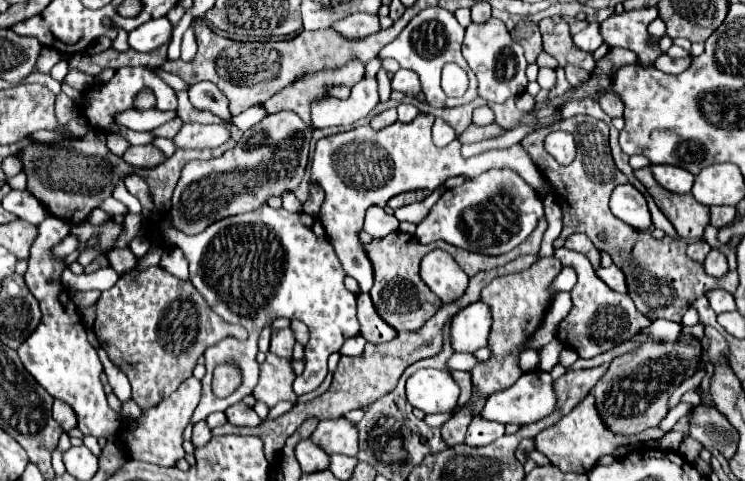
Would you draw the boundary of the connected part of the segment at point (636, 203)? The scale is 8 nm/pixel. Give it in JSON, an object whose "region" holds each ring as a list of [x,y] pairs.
{"region":[[[631,183],[619,185],[611,193],[611,211],[617,219],[623,219],[627,225],[639,231],[647,231],[651,227],[647,201]]]}

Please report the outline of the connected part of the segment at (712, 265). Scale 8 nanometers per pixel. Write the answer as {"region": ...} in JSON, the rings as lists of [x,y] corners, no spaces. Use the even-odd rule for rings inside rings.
{"region":[[[711,249],[711,253],[705,259],[705,271],[711,277],[723,277],[727,273],[727,259],[723,253],[719,253],[717,249]]]}

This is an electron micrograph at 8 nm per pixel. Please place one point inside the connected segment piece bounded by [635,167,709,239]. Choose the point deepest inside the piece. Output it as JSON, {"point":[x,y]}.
{"point":[689,218]}

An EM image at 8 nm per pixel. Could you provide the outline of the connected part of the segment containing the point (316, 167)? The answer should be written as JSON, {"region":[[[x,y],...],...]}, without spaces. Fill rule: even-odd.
{"region":[[[421,113],[413,123],[397,121],[381,131],[363,125],[317,141],[315,155],[311,161],[311,183],[317,183],[317,187],[321,187],[325,193],[319,221],[323,223],[327,239],[329,243],[333,243],[333,249],[337,251],[337,259],[341,259],[345,273],[359,283],[359,293],[367,293],[373,285],[373,267],[357,237],[357,233],[363,229],[363,217],[369,207],[385,207],[385,203],[399,193],[415,189],[433,191],[441,187],[449,177],[463,175],[469,179],[495,167],[509,167],[513,171],[519,171],[519,175],[527,183],[531,183],[541,195],[543,191],[545,195],[549,193],[543,183],[541,171],[537,171],[537,165],[531,161],[521,143],[507,149],[491,149],[471,159],[463,159],[459,153],[461,145],[457,141],[441,149],[433,145],[433,121],[435,115]]]}

